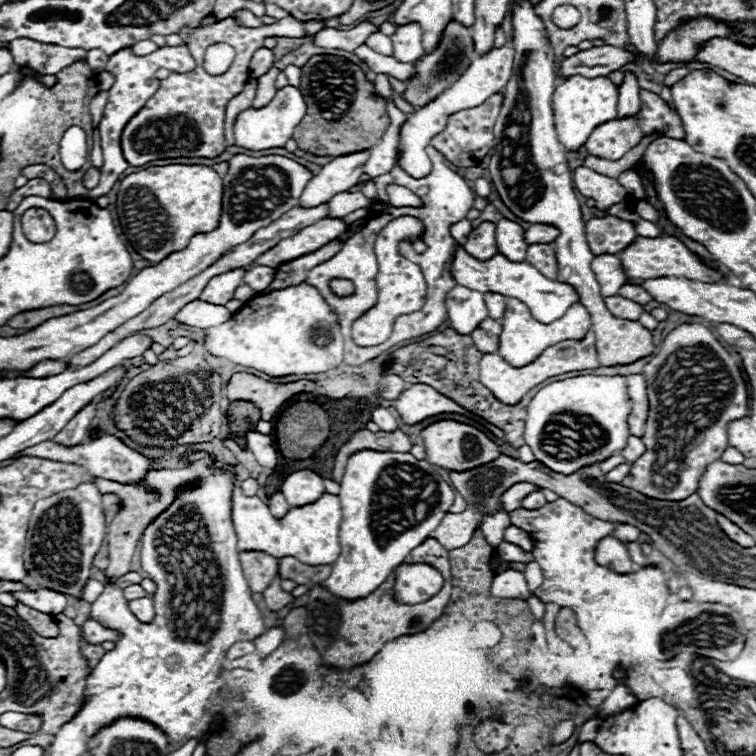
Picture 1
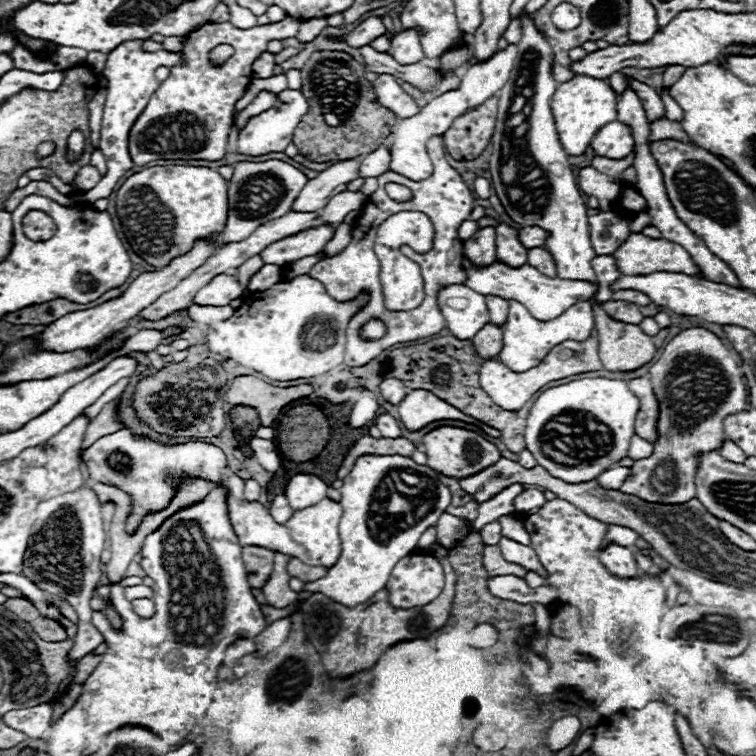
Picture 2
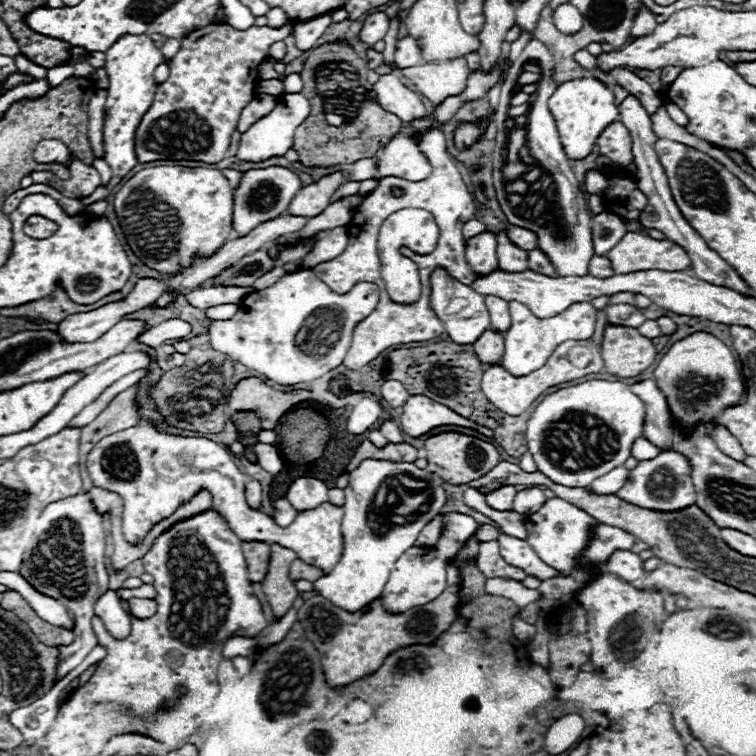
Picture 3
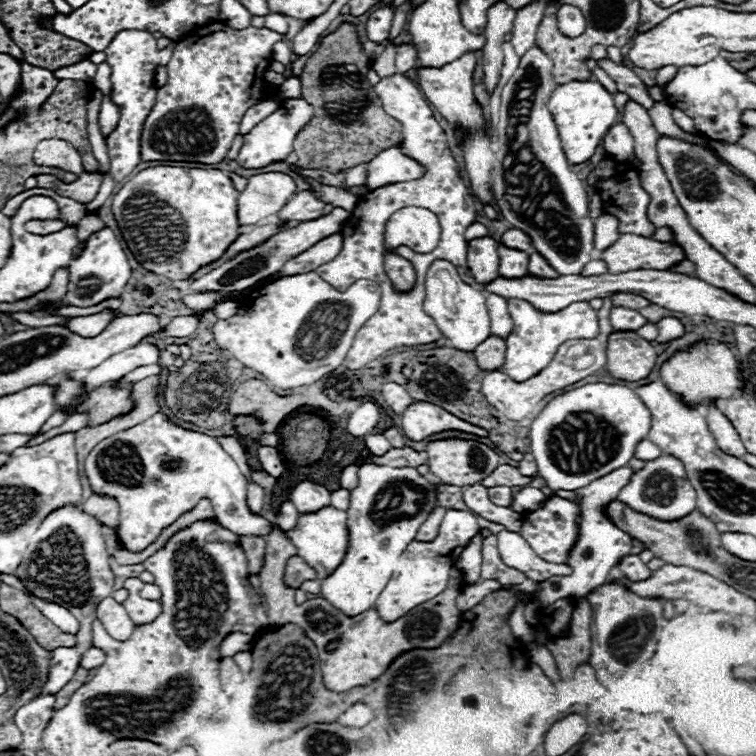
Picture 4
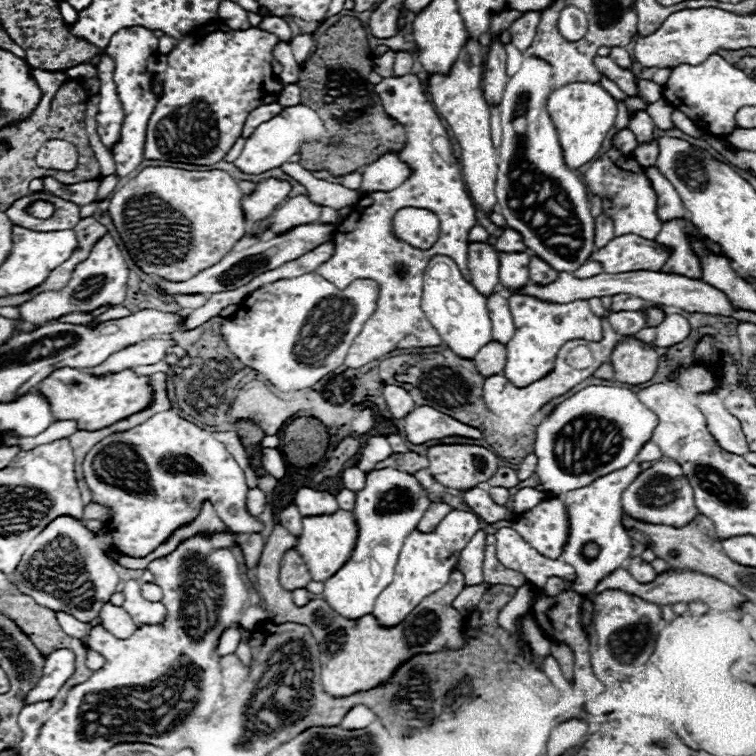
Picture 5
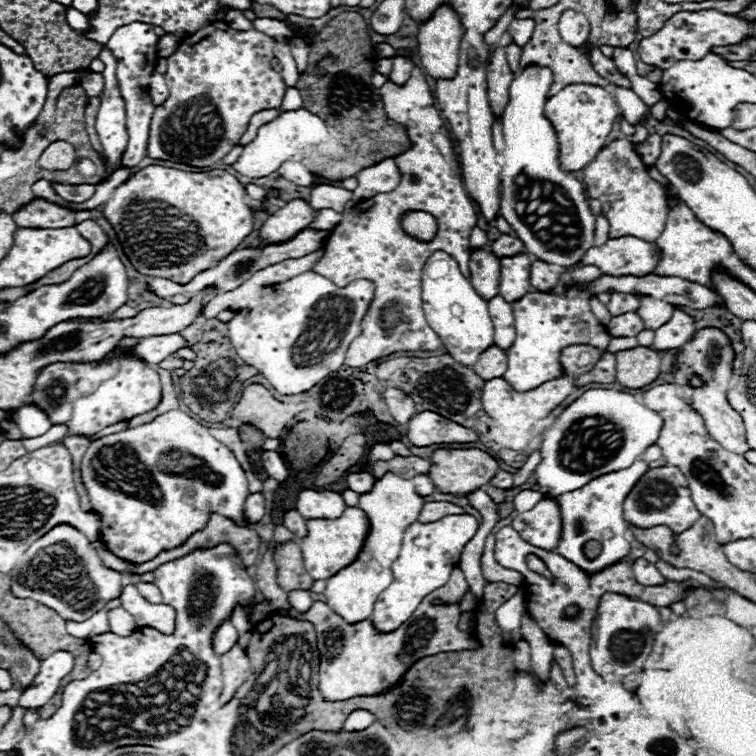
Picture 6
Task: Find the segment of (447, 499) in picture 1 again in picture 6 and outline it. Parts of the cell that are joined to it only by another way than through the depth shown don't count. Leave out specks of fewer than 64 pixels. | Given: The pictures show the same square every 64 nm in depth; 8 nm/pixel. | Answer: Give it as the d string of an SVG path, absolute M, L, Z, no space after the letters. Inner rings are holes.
M386 474L376 480L374 488L360 496L358 508L362 508L370 520L370 534L364 542L364 548L358 560L332 578L324 580L326 589L321 594L310 595L314 601L330 604L330 608L342 616L348 624L356 624L368 620L374 610L374 602L386 586L392 584L392 562L398 558L398 550L402 546L402 536L410 522L418 520L418 514L424 506L422 496L414 492L414 484L410 480L402 480L394 474Z

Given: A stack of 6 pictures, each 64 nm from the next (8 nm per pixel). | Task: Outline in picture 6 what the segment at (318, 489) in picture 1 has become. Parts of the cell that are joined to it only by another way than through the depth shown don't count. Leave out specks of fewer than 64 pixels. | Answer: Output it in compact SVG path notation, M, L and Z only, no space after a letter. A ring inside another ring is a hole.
M304 490L298 496L296 502L296 510L306 518L306 520L336 520L342 516L342 512L346 510L346 502L342 498L342 494L338 492L316 492L316 490Z

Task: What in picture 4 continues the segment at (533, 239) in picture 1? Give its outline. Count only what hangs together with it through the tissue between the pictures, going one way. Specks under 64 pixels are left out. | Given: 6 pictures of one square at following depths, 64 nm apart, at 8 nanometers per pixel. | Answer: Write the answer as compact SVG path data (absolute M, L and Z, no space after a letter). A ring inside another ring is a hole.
M510 228L502 234L500 238L500 244L504 244L506 248L514 248L514 250L524 250L524 252L532 252L532 244L530 244L530 238L518 230L518 228Z

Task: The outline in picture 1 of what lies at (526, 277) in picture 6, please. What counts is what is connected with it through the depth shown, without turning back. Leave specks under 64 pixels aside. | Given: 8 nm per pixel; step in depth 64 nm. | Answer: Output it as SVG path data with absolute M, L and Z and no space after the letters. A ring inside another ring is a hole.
M502 218L496 224L496 244L498 252L504 254L510 262L524 262L526 260L526 242L524 242L524 228L512 220Z

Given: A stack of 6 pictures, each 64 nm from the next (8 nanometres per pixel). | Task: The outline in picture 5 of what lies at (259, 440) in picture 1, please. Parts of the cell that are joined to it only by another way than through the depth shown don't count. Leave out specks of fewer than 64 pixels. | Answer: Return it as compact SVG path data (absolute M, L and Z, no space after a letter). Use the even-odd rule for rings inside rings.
M264 448L264 450L262 450L262 466L264 466L264 470L266 470L270 476L274 476L276 480L280 480L280 478L286 476L284 458L282 458L282 454L280 454L278 450L274 450L274 448Z

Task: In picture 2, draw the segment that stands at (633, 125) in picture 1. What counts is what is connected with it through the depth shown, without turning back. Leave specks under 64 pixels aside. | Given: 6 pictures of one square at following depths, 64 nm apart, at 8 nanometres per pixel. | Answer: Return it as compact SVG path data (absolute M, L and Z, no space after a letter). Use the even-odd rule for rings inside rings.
M626 76L626 82L628 82L628 86L634 88L634 92L640 96L642 106L646 108L646 118L648 118L648 122L654 122L656 118L664 116L664 104L662 104L660 96L658 96L650 86L646 86L644 82L634 80L632 76ZM615 120L602 126L596 132L596 136L592 140L592 148L598 156L622 160L634 150L634 138L632 138L632 132L626 124Z

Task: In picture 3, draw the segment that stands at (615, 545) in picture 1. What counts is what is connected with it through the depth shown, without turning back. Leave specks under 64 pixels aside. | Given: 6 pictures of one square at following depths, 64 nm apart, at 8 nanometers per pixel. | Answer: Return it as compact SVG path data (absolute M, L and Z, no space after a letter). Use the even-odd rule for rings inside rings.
M618 550L606 564L606 568L612 572L612 574L618 574L622 580L628 580L628 582L634 582L638 578L642 578L644 574L644 566L642 566L642 560L638 554L634 552L622 552Z

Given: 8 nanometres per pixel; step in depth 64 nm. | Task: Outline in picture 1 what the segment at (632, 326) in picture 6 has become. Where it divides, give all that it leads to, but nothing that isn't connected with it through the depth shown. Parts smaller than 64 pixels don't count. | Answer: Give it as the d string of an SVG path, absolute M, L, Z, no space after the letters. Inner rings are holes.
M610 296L610 298L604 298L604 302L606 302L606 308L610 310L610 314L614 314L618 318L624 318L624 320L638 320L640 318L642 306L634 304L632 300L624 300L622 296Z

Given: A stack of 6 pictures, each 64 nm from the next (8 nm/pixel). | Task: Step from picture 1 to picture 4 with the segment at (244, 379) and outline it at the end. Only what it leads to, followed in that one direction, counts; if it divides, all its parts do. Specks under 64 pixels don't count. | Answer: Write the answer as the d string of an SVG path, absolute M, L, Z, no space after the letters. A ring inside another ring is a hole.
M254 378L240 384L228 410L232 416L258 418L264 432L272 434L278 430L280 422L300 406L304 406L304 396L278 396L262 380Z

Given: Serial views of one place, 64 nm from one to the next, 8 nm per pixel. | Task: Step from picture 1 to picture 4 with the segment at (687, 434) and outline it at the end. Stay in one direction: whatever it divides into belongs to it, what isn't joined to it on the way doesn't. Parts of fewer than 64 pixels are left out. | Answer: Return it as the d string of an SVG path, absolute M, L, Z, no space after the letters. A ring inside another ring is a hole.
M700 342L690 352L674 354L662 368L660 380L666 380L674 392L682 394L684 400L704 402L708 398L734 398L740 392L738 362L726 344ZM660 456L658 460L646 462L642 470L636 470L632 480L622 488L618 494L618 500L626 506L630 506L636 512L648 514L656 520L680 520L692 510L696 510L696 492L690 486L690 482L678 482L678 476L682 476L682 462L674 456Z

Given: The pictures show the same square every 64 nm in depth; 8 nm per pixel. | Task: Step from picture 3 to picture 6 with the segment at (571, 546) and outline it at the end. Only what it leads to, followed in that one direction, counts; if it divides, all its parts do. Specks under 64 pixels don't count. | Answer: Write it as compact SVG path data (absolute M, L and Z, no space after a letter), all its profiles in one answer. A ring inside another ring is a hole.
M544 498L532 510L516 514L512 520L512 528L516 528L528 544L546 550L556 550L562 532L560 508L554 500Z

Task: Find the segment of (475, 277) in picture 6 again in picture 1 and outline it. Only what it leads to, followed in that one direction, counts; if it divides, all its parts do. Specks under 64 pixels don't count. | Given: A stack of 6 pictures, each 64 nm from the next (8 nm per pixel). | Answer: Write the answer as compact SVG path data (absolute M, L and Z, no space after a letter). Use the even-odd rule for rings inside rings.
M482 222L468 236L468 242L464 244L464 250L470 252L470 256L474 256L478 260L490 260L490 256L494 256L498 252L494 230L496 230L496 224Z

